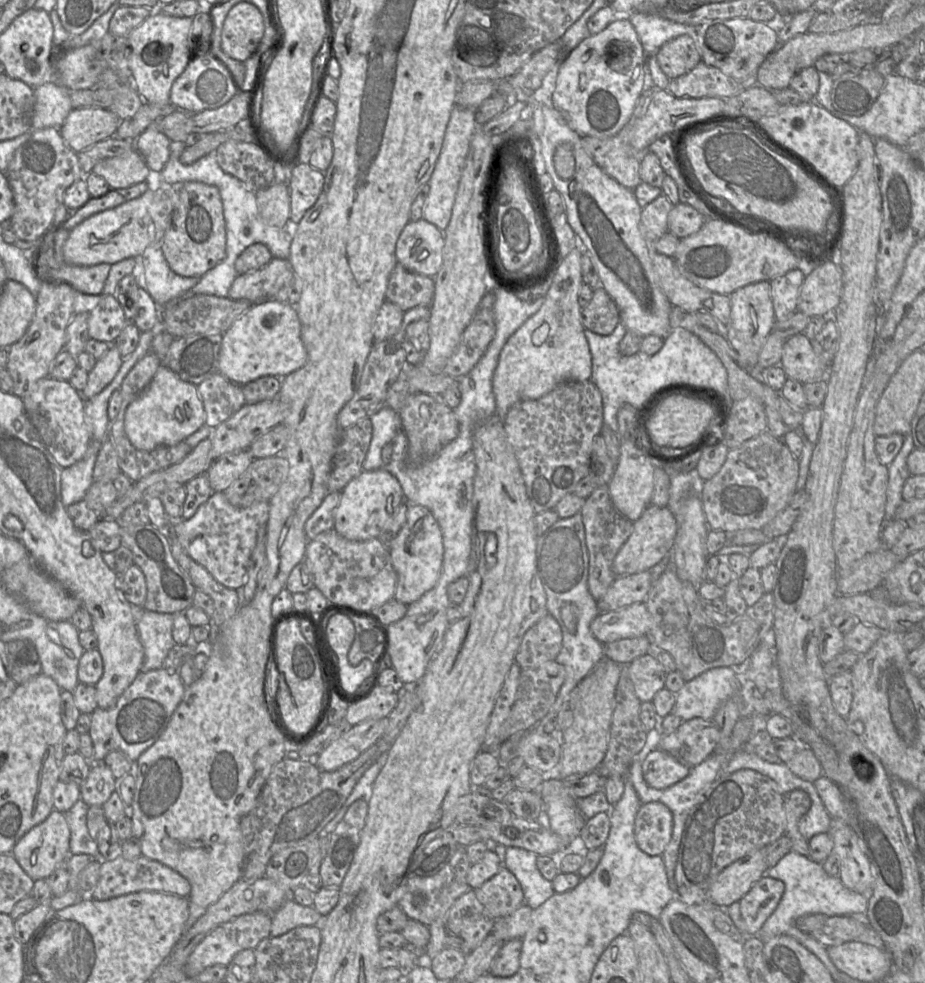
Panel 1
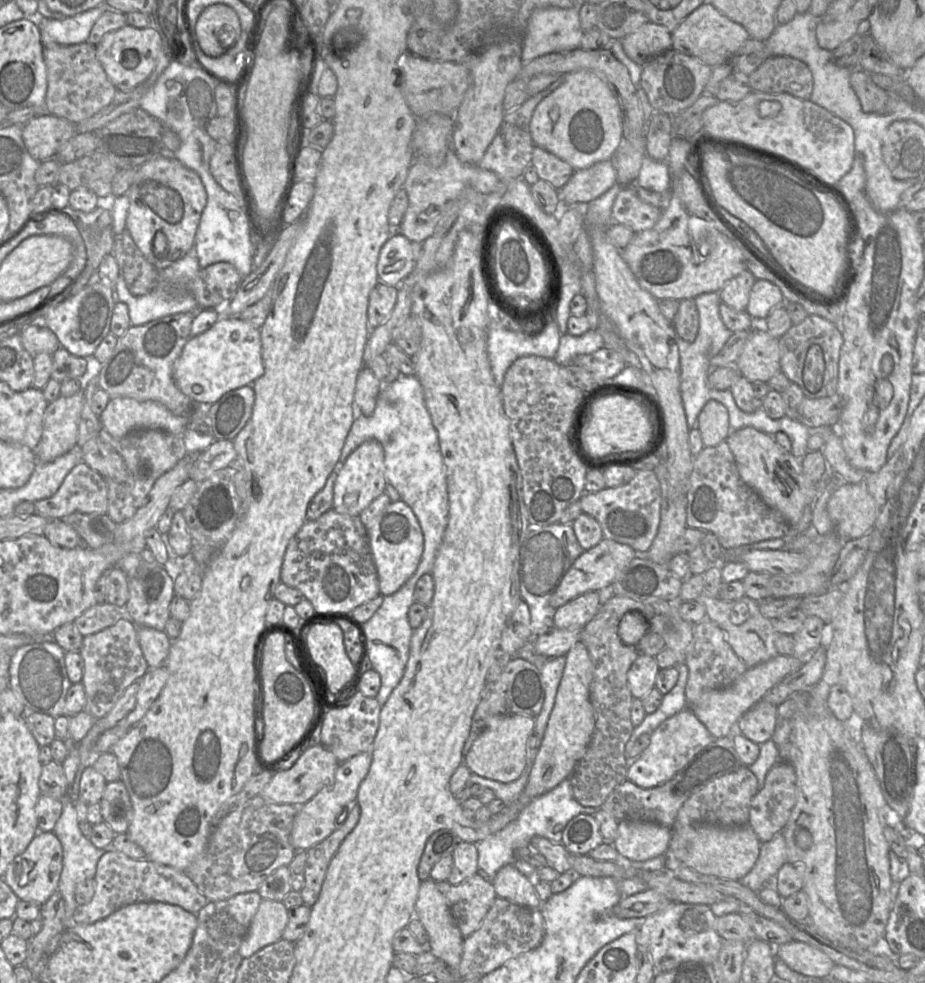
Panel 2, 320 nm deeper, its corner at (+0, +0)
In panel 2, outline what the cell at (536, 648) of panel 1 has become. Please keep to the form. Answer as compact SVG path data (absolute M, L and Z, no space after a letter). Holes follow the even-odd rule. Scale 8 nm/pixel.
M521 601L508 619L501 635L500 649L515 657L528 640L534 640L531 632L529 606Z

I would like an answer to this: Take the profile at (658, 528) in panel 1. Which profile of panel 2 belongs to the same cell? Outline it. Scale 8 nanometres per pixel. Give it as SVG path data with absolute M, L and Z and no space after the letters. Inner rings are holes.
M602 539L600 543L584 551L571 565L562 577L556 591L551 596L550 605L558 609L572 599L611 585L619 573L638 556L638 553L628 545L621 544L609 539Z

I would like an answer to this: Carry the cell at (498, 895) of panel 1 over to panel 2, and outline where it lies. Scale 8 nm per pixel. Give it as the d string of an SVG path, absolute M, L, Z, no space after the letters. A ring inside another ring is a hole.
M474 874L458 885L437 882L445 896L451 914L464 938L480 927L485 915L497 898L490 879Z

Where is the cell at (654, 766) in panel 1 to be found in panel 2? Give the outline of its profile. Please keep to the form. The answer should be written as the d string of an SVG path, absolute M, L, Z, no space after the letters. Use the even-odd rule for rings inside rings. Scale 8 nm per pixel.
M685 708L663 721L651 734L649 746L628 766L627 779L641 788L652 788L669 781L714 738L691 709Z

